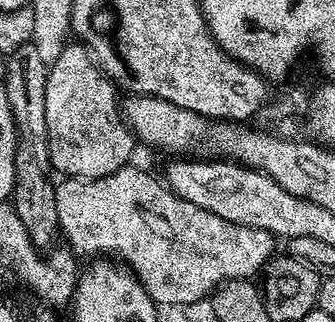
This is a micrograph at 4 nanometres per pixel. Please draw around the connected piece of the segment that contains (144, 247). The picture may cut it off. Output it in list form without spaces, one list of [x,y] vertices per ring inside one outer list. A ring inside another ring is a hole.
[[[127,166],[116,170],[107,176],[101,176],[95,180],[75,180],[73,178],[62,178],[57,181],[54,193],[56,194],[56,214],[58,215],[58,231],[61,239],[66,239],[70,252],[75,257],[82,258],[110,258],[113,252],[119,252],[123,256],[125,267],[129,268],[134,274],[134,279],[142,285],[146,293],[150,295],[150,299],[155,305],[162,304],[178,304],[185,306],[192,302],[199,302],[200,299],[207,298],[223,281],[228,280],[249,280],[257,277],[262,269],[266,267],[267,260],[275,255],[276,237],[274,234],[264,229],[249,228],[246,225],[237,225],[236,222],[226,221],[219,214],[210,213],[208,210],[200,209],[194,206],[192,202],[186,202],[183,198],[178,197],[168,189],[161,179],[158,180],[154,176],[149,176],[142,168],[134,168],[135,166]]]

